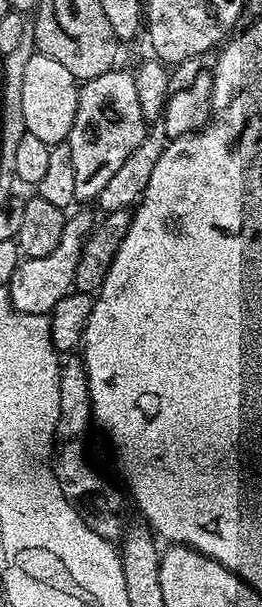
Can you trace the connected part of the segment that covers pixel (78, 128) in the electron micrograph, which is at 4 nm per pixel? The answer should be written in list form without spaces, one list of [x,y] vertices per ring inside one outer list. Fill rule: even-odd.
[[[120,70],[104,72],[104,76],[96,76],[78,88],[76,120],[72,120],[68,145],[72,152],[76,199],[82,204],[93,203],[104,190],[104,184],[124,169],[128,156],[147,141],[148,123],[136,97],[136,84],[129,73]]]

